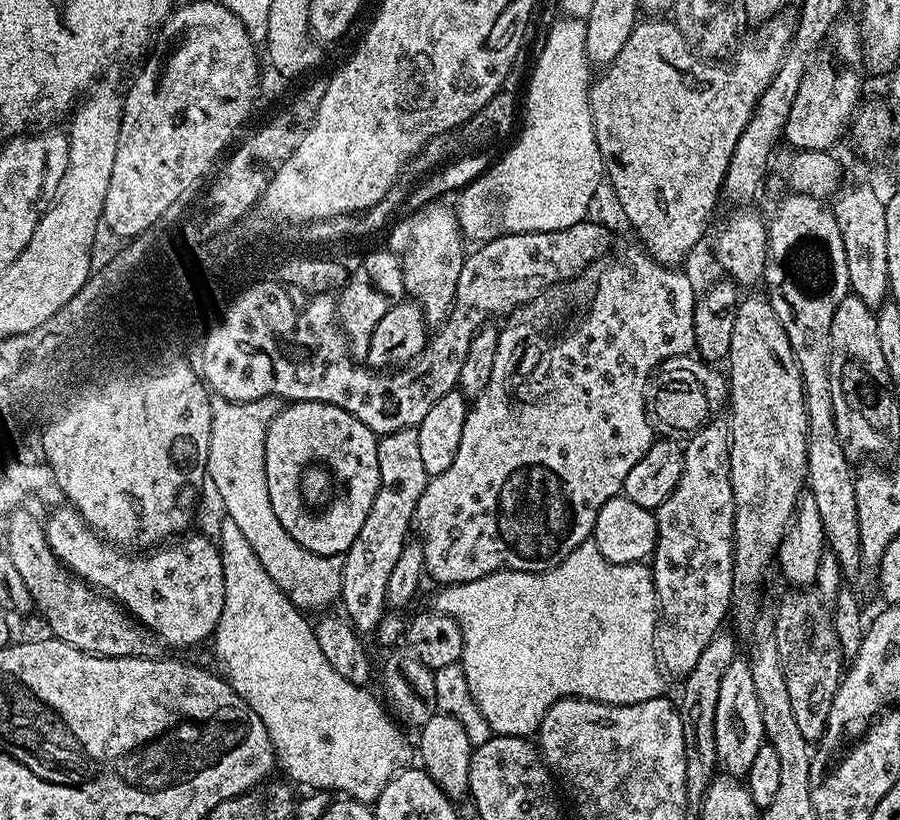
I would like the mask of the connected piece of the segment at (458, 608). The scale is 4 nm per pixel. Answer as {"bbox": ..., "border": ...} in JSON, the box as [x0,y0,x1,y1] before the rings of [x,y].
{"bbox":[435,538,665,738],"border":[[[592,538],[583,540],[573,552],[558,566],[545,572],[509,572],[501,570],[491,572],[488,576],[474,578],[465,584],[446,584],[439,589],[436,596],[435,611],[448,615],[457,621],[462,632],[462,654],[459,665],[466,674],[466,682],[470,686],[470,694],[493,733],[498,736],[523,736],[532,738],[540,731],[540,723],[554,702],[563,700],[565,696],[578,696],[582,700],[597,700],[603,704],[633,704],[649,700],[665,691],[665,673],[656,658],[656,626],[658,623],[658,605],[656,591],[652,581],[652,569],[647,563],[615,564],[599,553],[598,546]]]}

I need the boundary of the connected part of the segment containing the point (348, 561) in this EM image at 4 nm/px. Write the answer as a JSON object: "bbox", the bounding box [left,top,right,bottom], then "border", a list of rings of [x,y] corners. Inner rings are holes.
{"bbox":[339,427,430,634],"border":[[[418,427],[394,430],[394,434],[379,437],[376,445],[380,471],[378,494],[374,494],[374,506],[370,506],[370,514],[366,514],[366,522],[362,522],[362,530],[358,530],[358,538],[354,538],[343,555],[339,599],[339,603],[344,604],[343,615],[361,634],[375,633],[379,620],[384,616],[390,573],[397,565],[404,544],[410,540],[408,527],[413,527],[418,498],[422,498],[422,490],[426,490],[430,479],[426,474],[426,466],[422,466]]]}

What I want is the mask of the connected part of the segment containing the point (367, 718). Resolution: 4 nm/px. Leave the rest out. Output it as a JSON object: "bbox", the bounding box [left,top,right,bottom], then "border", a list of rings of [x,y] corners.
{"bbox":[214,518,413,801],"border":[[[227,518],[221,521],[218,547],[226,594],[214,641],[216,656],[225,668],[223,671],[228,683],[247,702],[250,710],[262,718],[262,726],[266,726],[266,734],[270,734],[279,767],[288,771],[289,781],[305,784],[308,790],[320,789],[331,794],[343,794],[353,800],[375,801],[382,794],[386,782],[413,763],[413,741],[411,744],[404,737],[405,729],[393,719],[379,699],[376,701],[368,693],[367,687],[348,682],[330,666],[318,646],[313,625],[310,620],[308,624],[304,617],[307,615],[292,605],[274,578],[266,574],[262,562],[258,562],[258,554],[254,554],[249,540],[242,535],[242,530],[238,530],[236,523]]]}

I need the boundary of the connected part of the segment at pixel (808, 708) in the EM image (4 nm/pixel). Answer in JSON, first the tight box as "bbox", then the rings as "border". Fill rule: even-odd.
{"bbox":[774,590,846,742],"border":[[[788,590],[788,593],[780,600],[780,605],[774,608],[775,625],[776,625],[776,638],[778,642],[778,658],[780,659],[780,665],[782,670],[786,674],[786,691],[790,693],[790,706],[794,710],[794,719],[797,720],[798,726],[802,730],[802,738],[806,738],[810,742],[819,741],[826,730],[826,722],[830,718],[830,706],[834,702],[834,694],[838,690],[840,685],[840,677],[844,675],[846,671],[846,661],[843,656],[842,646],[840,645],[840,639],[838,634],[834,630],[832,625],[832,614],[829,605],[823,598],[821,598],[819,591],[816,590]]]}

